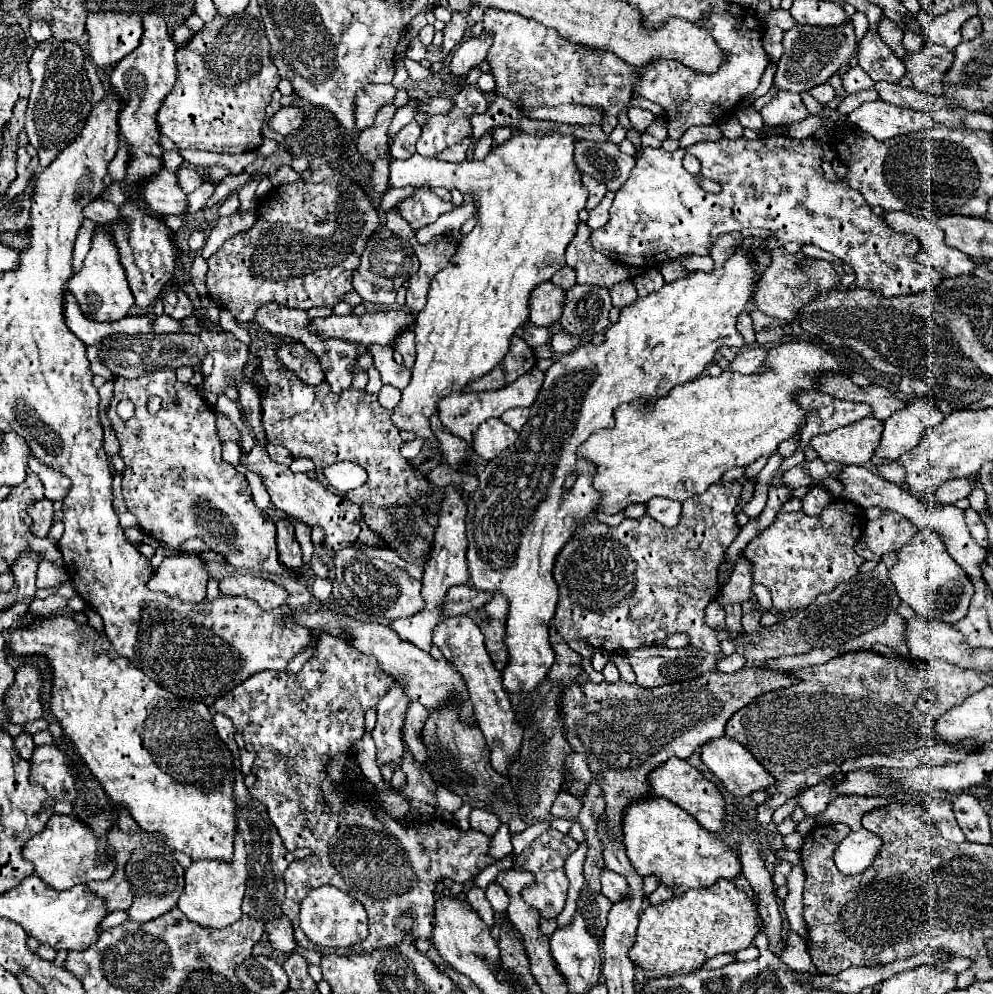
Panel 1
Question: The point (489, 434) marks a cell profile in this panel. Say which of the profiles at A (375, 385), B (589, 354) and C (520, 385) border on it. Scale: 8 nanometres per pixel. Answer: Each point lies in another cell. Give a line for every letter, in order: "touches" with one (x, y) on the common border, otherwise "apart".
A: apart
B: touches (504, 448)
C: touches (480, 424)

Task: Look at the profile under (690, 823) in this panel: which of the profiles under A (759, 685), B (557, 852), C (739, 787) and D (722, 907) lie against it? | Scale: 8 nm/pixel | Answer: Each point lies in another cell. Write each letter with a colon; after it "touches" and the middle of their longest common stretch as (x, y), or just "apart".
A: touches (623, 813)
B: apart
C: apart
D: touches (706, 886)

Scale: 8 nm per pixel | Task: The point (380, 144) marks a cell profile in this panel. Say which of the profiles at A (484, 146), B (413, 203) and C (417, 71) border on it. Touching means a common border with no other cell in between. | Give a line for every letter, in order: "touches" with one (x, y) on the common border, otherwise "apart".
A: apart
B: apart
C: apart

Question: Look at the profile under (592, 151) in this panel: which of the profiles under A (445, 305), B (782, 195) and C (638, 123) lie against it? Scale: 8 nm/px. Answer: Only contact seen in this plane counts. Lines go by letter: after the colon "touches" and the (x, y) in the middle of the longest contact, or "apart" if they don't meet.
A: touches (573, 158)
B: touches (628, 175)
C: apart

